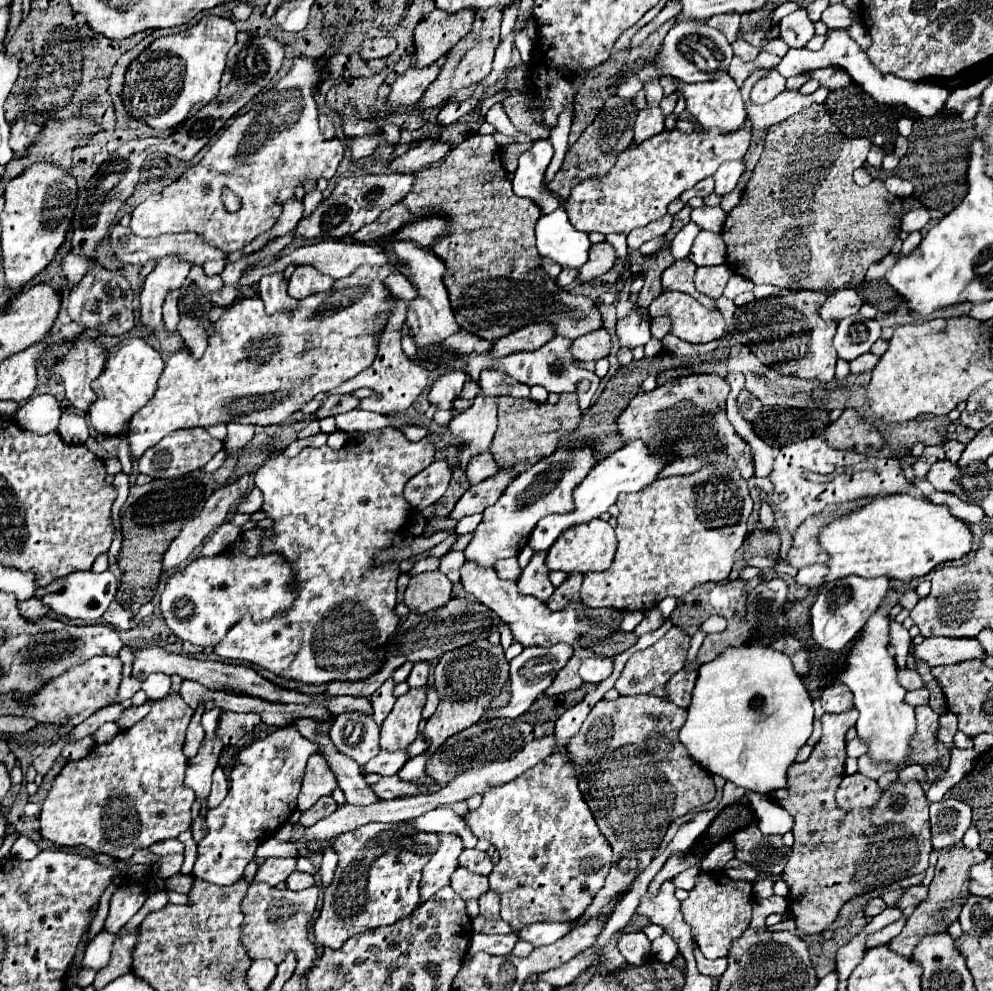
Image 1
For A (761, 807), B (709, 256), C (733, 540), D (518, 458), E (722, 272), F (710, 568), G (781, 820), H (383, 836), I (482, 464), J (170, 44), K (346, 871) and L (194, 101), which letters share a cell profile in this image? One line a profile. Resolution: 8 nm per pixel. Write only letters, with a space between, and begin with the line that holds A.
A G
B
C F
D
E
H K
I
J L

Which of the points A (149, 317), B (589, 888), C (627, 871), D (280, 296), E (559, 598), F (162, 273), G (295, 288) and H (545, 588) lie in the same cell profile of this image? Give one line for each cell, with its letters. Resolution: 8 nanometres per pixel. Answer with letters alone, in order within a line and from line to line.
A F
B
C
D
E
G
H

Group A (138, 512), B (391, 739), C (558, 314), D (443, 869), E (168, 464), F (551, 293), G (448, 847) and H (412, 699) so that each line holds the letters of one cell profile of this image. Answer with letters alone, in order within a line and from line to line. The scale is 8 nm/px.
A
B H
C F
D G
E

